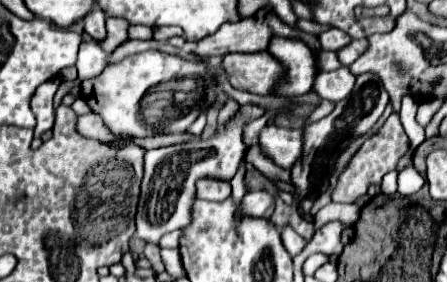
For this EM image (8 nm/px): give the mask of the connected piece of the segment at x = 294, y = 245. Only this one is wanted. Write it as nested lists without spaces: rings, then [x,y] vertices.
[[[286,225],[286,227],[282,229],[282,242],[292,258],[297,256],[297,254],[304,249],[304,245],[306,245],[306,241],[304,241],[290,225]]]

